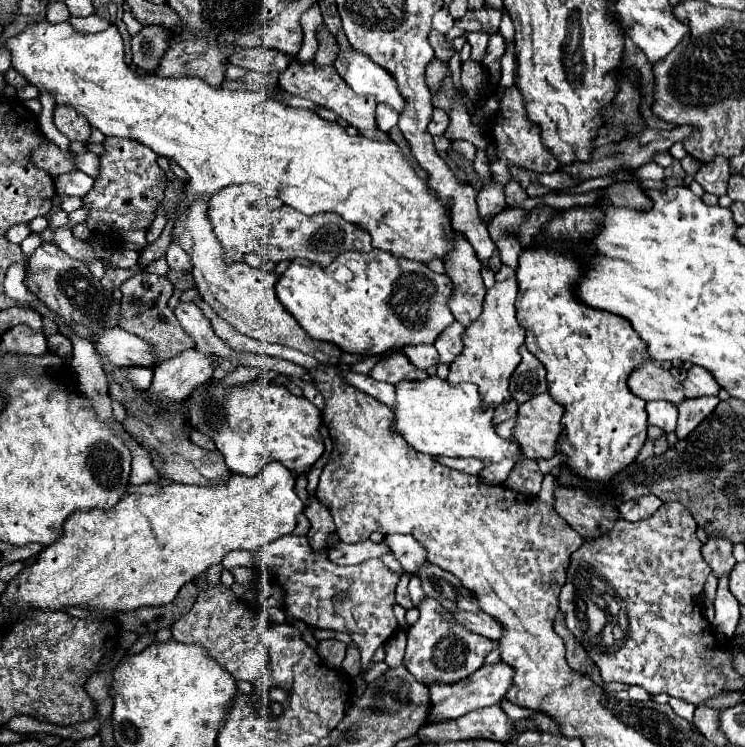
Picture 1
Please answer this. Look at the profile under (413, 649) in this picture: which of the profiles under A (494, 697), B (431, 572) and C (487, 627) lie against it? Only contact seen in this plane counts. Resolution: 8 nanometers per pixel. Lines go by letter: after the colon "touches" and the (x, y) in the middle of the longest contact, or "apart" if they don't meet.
A: touches (455, 682)
B: touches (438, 602)
C: touches (478, 633)

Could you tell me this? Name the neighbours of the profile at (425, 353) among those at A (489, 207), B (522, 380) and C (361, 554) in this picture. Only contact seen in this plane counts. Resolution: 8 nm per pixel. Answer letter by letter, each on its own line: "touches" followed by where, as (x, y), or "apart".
A: apart
B: apart
C: apart

